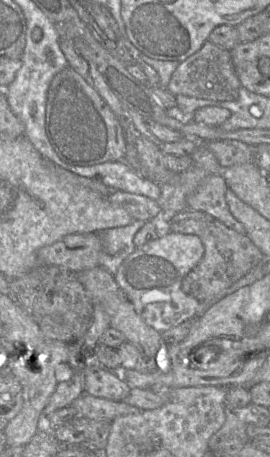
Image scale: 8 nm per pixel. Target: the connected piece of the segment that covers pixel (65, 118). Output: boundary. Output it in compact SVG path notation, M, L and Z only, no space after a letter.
M67 66L52 79L46 100L45 129L59 158L74 166L123 161L126 137L109 105L73 68Z

